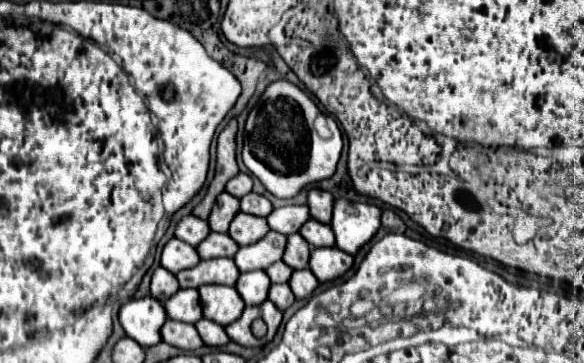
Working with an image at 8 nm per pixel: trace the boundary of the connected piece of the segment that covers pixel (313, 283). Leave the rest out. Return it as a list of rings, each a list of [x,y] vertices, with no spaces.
[[[302,269],[302,271],[294,271],[292,273],[290,289],[296,295],[296,299],[310,297],[316,287],[318,287],[318,279],[314,277],[314,273],[310,269]]]

